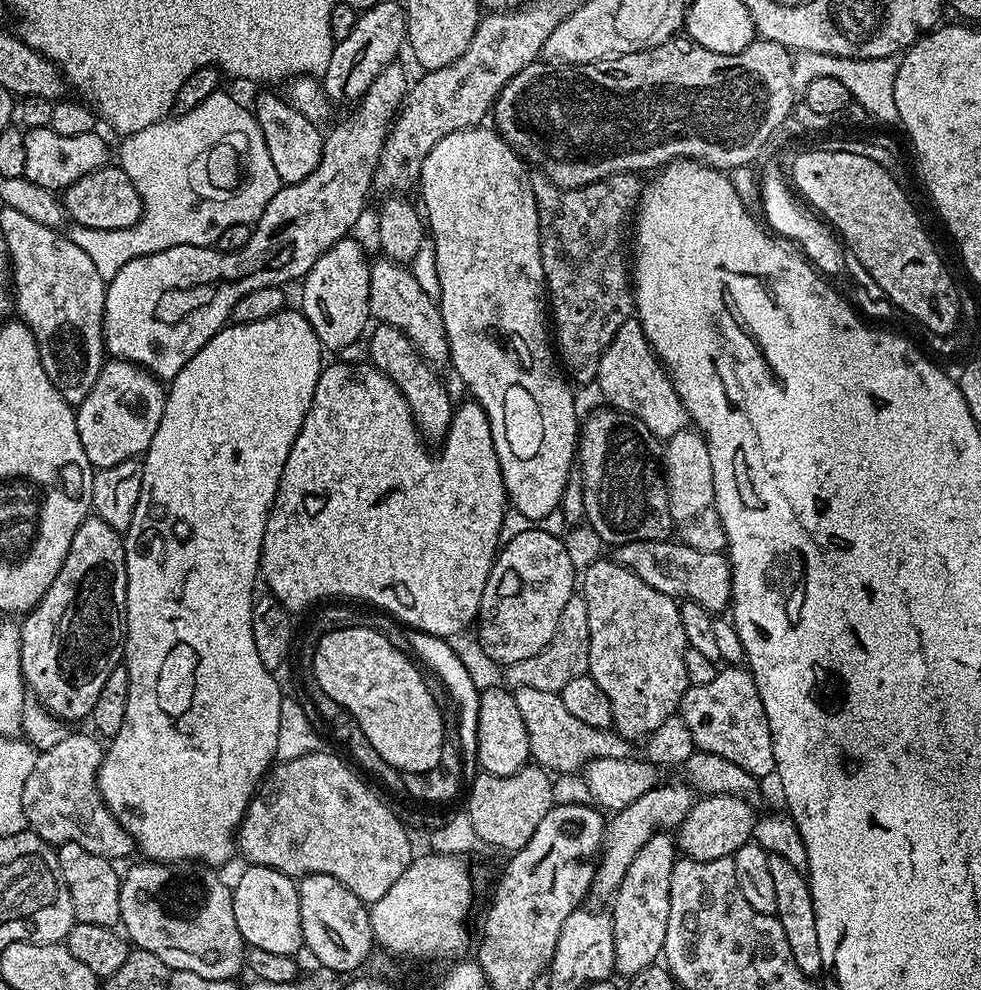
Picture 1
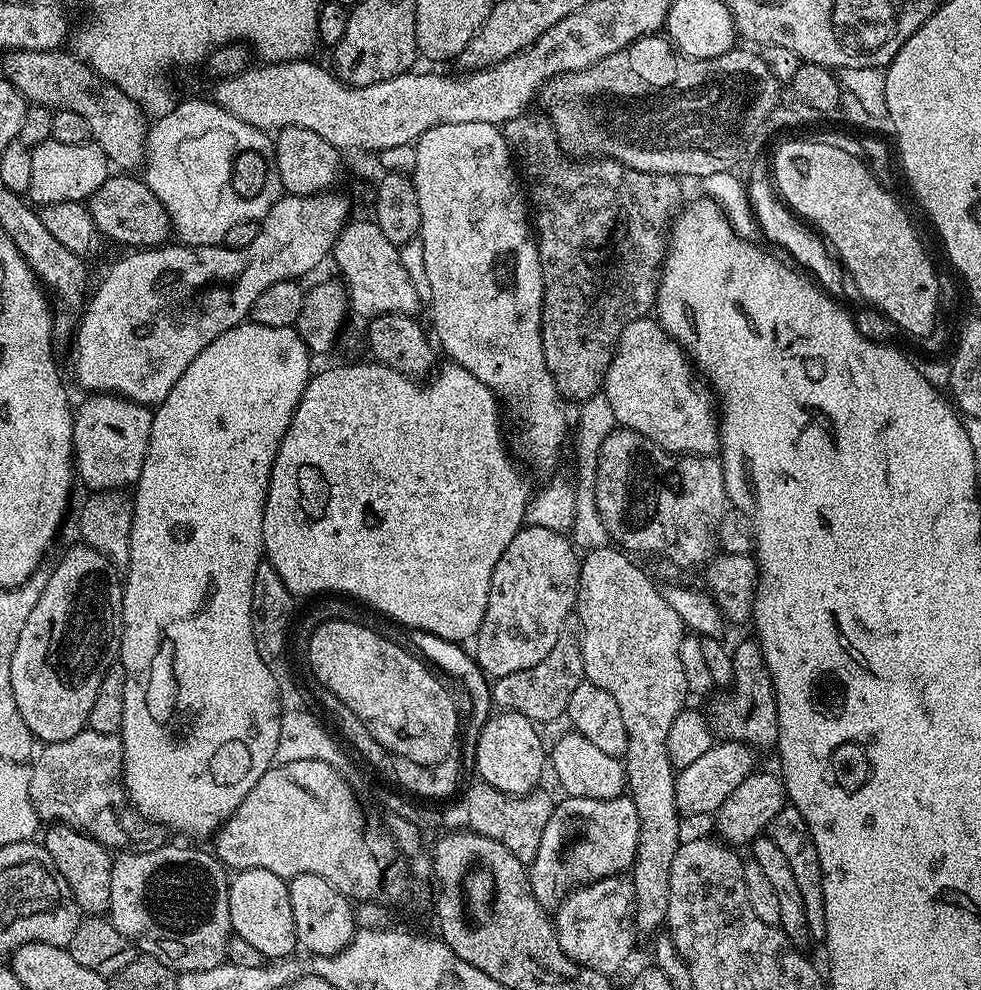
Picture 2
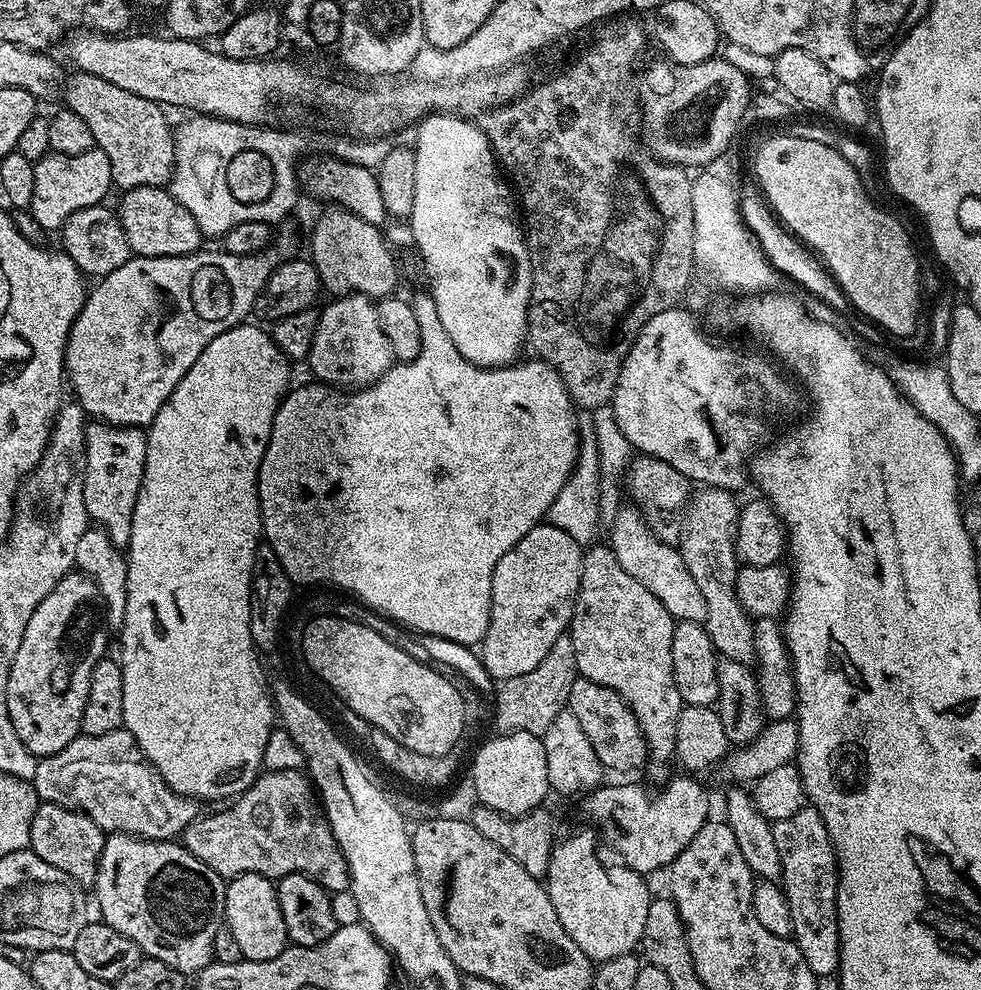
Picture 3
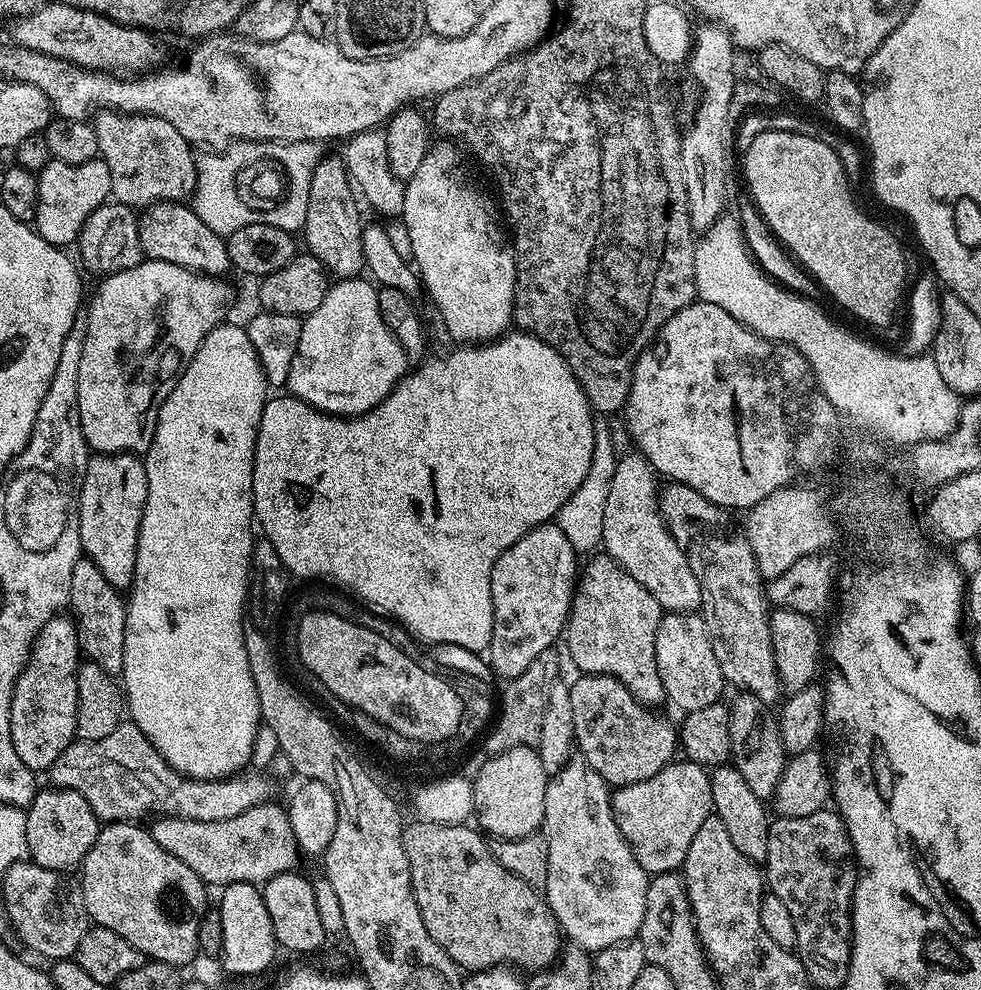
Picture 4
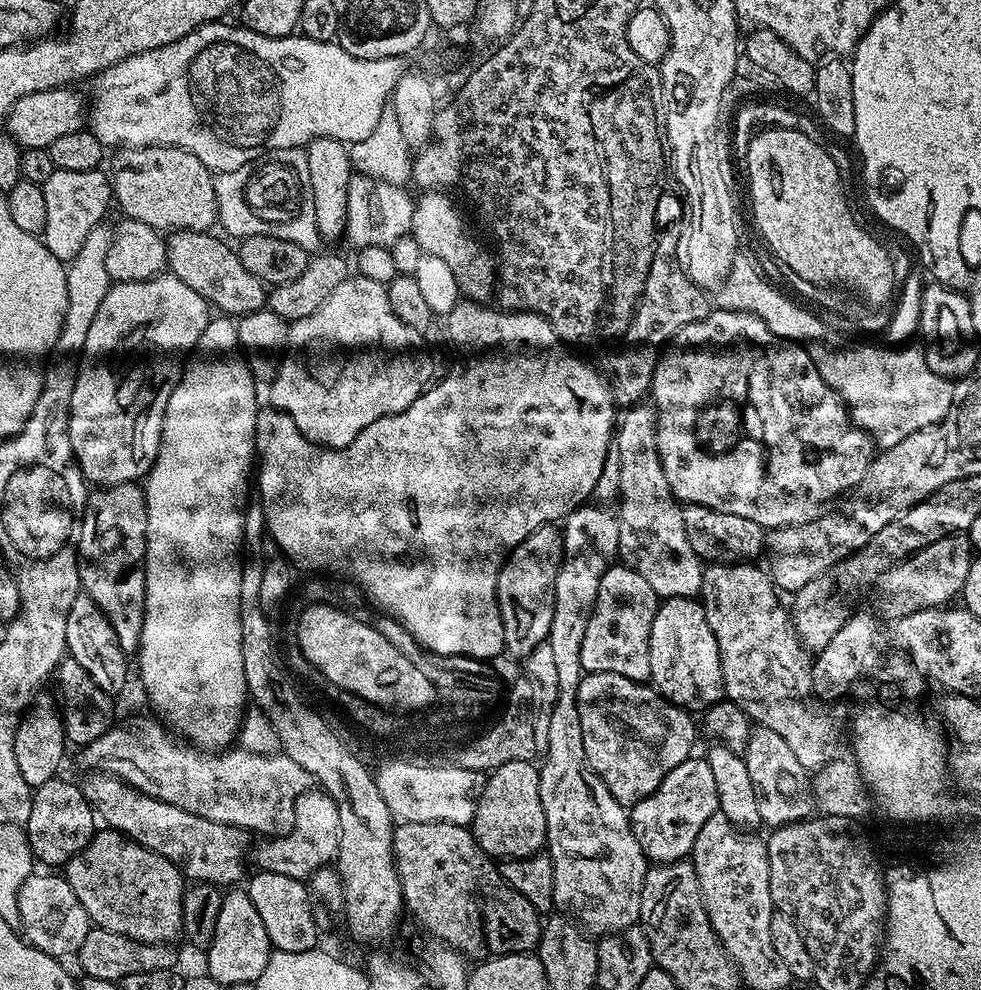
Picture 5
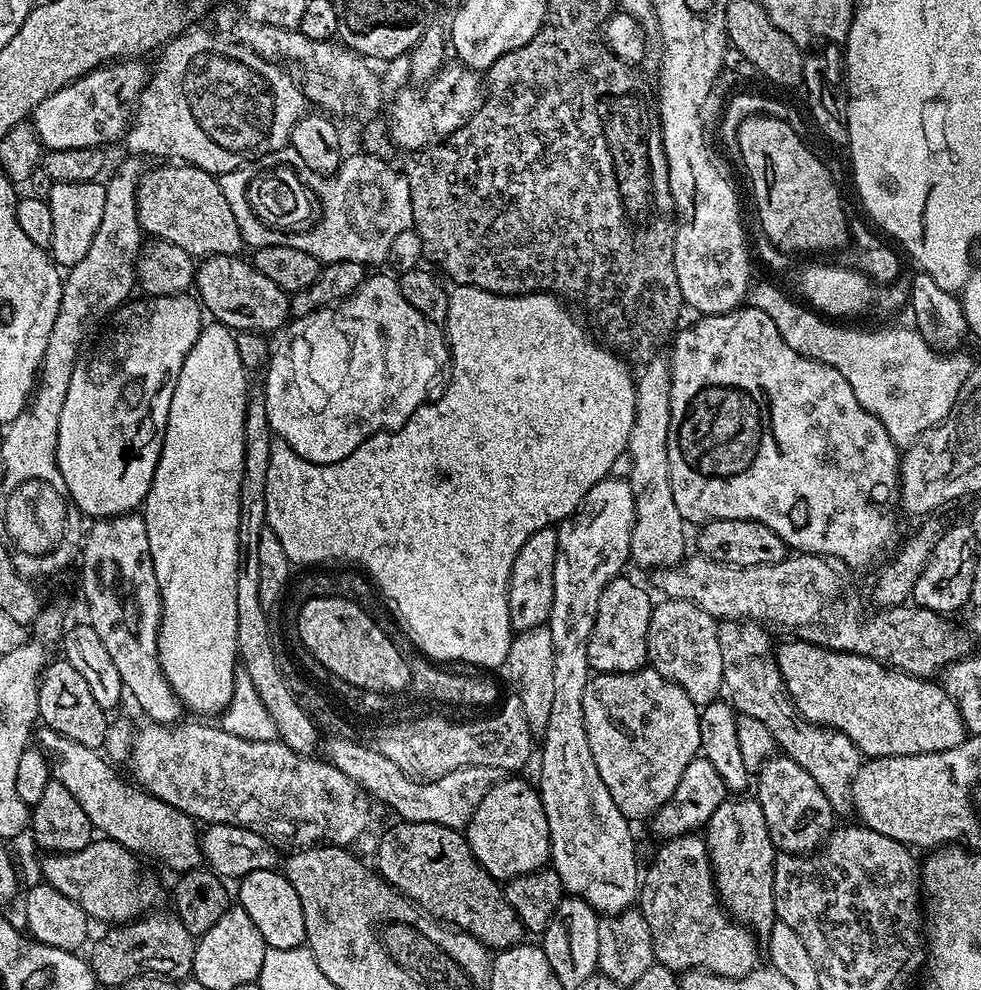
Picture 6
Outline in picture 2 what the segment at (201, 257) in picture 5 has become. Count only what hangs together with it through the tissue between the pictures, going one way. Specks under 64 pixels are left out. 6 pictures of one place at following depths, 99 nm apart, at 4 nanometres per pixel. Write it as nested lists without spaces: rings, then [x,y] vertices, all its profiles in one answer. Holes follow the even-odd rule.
[[[109,175],[108,180],[102,182],[102,186],[98,186],[98,190],[88,197],[86,207],[101,237],[108,239],[109,236],[120,244],[129,244],[129,249],[154,248],[169,239],[170,225],[166,210],[162,202],[154,198],[154,190],[150,190],[150,186],[146,186],[139,175]]]

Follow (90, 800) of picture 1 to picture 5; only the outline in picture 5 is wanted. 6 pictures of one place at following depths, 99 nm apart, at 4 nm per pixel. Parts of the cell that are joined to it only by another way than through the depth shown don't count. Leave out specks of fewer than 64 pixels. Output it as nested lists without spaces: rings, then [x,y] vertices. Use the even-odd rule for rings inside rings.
[[[132,716],[125,724],[117,723],[109,732],[102,734],[102,738],[83,745],[84,760],[89,764],[87,767],[116,776],[150,798],[178,806],[178,810],[198,814],[198,818],[206,818],[210,822],[242,828],[252,834],[261,832],[259,835],[264,838],[283,838],[295,826],[295,803],[314,784],[312,775],[302,770],[298,762],[283,754],[250,754],[239,746],[220,751],[197,750],[178,742],[177,737],[159,719],[148,716]]]

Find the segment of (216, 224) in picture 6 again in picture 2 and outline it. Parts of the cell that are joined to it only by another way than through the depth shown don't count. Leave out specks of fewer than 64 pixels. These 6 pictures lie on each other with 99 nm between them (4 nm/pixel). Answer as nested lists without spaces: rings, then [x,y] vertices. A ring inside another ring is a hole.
[[[12,50],[7,53],[4,60],[3,79],[9,80],[13,86],[24,96],[29,104],[41,104],[53,110],[70,110],[79,114],[90,126],[90,137],[106,154],[109,165],[120,170],[136,170],[143,165],[144,153],[148,142],[149,121],[144,111],[133,102],[118,86],[106,82],[96,73],[89,64],[85,64],[79,56],[71,51],[53,50]]]

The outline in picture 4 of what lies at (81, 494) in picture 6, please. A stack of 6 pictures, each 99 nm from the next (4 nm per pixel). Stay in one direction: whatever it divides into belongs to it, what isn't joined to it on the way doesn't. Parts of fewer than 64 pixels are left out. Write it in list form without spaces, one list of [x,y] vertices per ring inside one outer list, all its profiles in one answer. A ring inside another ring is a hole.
[[[147,258],[130,270],[115,272],[99,281],[92,301],[90,296],[86,304],[88,329],[82,346],[82,363],[78,365],[78,414],[82,434],[93,453],[147,453],[154,438],[158,410],[170,390],[174,390],[176,377],[184,373],[190,358],[198,354],[206,334],[225,323],[224,315],[232,304],[232,288],[226,281],[174,266],[174,262]]]

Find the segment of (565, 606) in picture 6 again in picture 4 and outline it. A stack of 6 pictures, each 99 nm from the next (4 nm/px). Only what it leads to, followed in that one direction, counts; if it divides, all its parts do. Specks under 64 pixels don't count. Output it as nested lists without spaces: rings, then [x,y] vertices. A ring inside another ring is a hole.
[[[583,759],[569,760],[560,772],[549,779],[542,835],[550,854],[542,895],[548,901],[554,918],[560,923],[561,933],[567,939],[569,936],[578,947],[584,948],[580,950],[588,954],[633,939],[639,933],[642,918],[646,914],[646,890],[650,876],[634,858],[622,830],[618,830],[618,822],[612,813],[610,785]]]

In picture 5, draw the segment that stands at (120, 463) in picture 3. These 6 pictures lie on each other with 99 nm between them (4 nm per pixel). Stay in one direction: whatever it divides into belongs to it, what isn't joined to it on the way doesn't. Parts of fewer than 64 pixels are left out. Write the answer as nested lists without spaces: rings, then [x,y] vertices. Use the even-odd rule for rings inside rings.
[[[110,484],[89,491],[88,501],[82,518],[82,534],[78,563],[80,565],[80,587],[85,595],[106,614],[110,626],[114,626],[114,638],[122,646],[125,654],[132,654],[139,649],[142,638],[142,622],[146,610],[146,582],[144,581],[144,559],[146,558],[146,526],[148,511],[143,487],[134,484]]]

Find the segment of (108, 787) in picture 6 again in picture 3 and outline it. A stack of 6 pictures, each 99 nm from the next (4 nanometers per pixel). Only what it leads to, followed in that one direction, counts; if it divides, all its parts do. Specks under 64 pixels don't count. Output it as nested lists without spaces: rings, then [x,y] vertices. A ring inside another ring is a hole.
[[[261,771],[253,784],[235,797],[233,804],[236,805],[232,809],[224,808],[221,812],[210,813],[209,816],[201,815],[182,834],[182,843],[190,854],[202,858],[202,862],[206,862],[210,870],[225,878],[242,874],[262,874],[276,882],[281,876],[300,872],[317,880],[329,893],[347,892],[349,886],[346,858],[336,844],[331,824],[318,811],[317,805],[316,808],[312,805],[312,796],[314,800],[313,785],[303,771]]]

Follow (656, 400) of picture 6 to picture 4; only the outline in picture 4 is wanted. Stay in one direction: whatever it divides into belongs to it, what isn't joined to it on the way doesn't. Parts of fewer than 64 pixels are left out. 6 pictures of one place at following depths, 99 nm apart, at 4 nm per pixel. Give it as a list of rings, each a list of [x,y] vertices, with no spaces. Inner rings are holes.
[[[639,450],[625,451],[617,459],[603,515],[602,548],[614,562],[618,562],[618,566],[622,566],[622,570],[626,570],[626,574],[630,574],[630,578],[634,578],[634,582],[646,586],[646,590],[654,594],[654,598],[664,612],[696,612],[701,607],[700,583],[698,578],[694,578],[694,570],[690,570],[685,545],[674,539],[668,527],[664,525],[664,519],[660,513],[660,497],[656,480],[658,481],[657,473]]]

